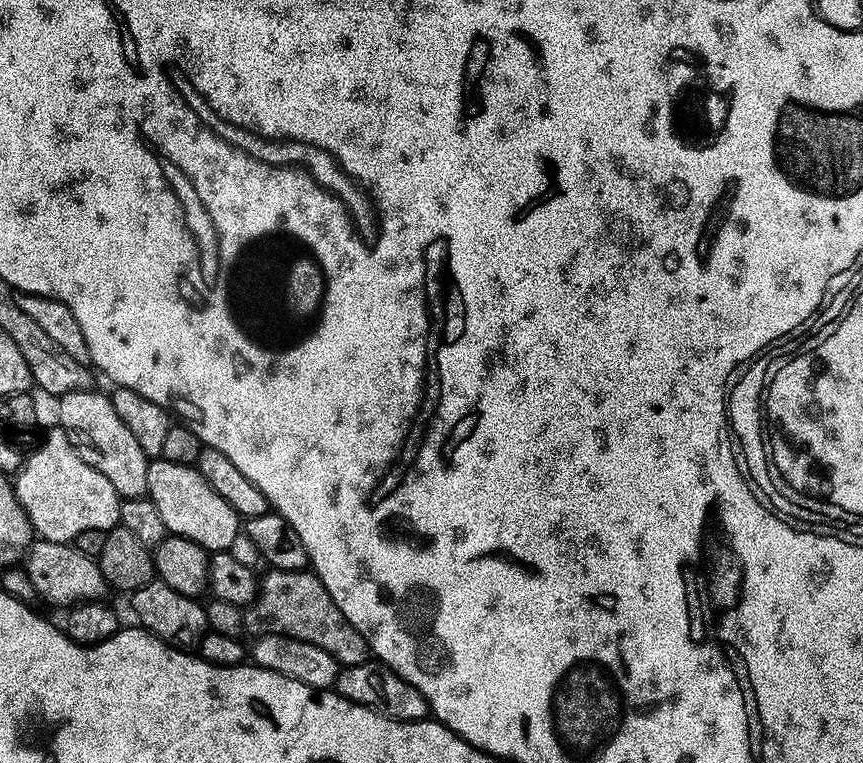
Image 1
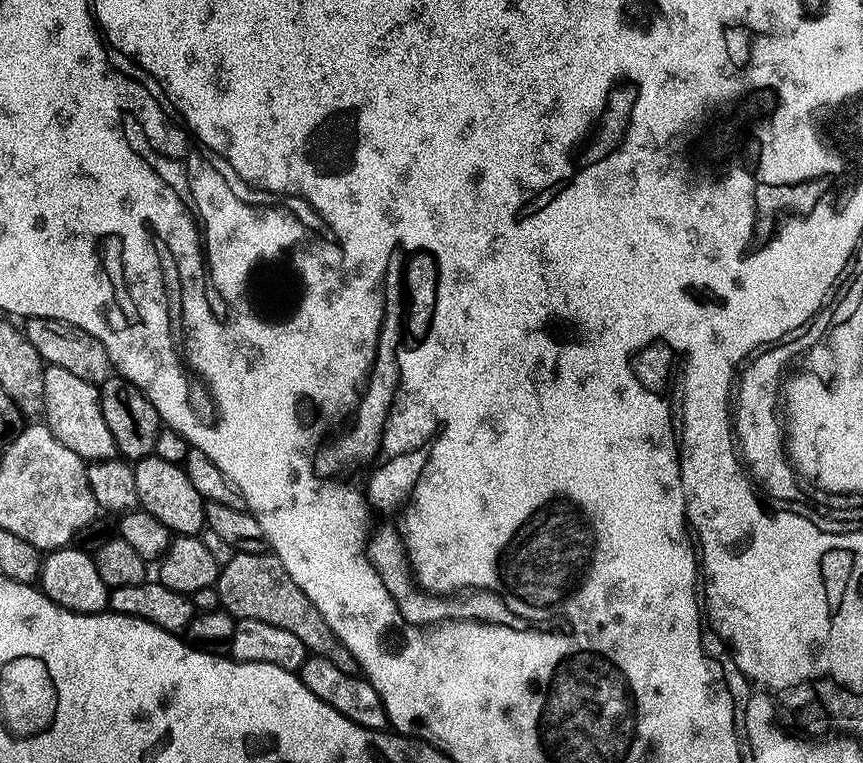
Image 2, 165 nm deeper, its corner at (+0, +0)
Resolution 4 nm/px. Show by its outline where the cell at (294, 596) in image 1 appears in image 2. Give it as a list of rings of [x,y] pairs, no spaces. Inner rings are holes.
[[[263,552],[233,554],[230,562],[226,562],[221,567],[215,587],[218,590],[221,608],[235,616],[237,620],[270,622],[270,626],[279,626],[282,630],[290,630],[290,634],[296,635],[302,641],[302,646],[306,646],[311,655],[321,656],[334,662],[334,666],[338,666],[338,670],[351,676],[360,672],[358,658],[354,658],[354,654],[350,654],[350,650],[346,650],[346,646],[340,641],[338,634],[334,634],[334,630],[330,630],[326,618],[322,618],[322,614],[318,614],[318,606],[314,606],[314,602],[310,602],[310,598],[306,598],[306,594],[302,594],[302,590],[298,590],[298,582],[294,582],[294,578],[290,578],[290,574],[286,574],[286,566],[282,566],[282,562],[276,556]]]

